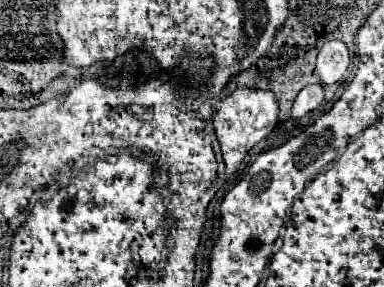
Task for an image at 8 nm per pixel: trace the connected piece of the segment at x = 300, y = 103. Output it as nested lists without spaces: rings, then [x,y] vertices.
[[[316,83],[316,85],[304,87],[304,89],[296,95],[296,99],[294,99],[292,117],[294,117],[294,119],[304,117],[306,113],[314,111],[322,101],[324,101],[324,87],[322,87],[322,85]]]

